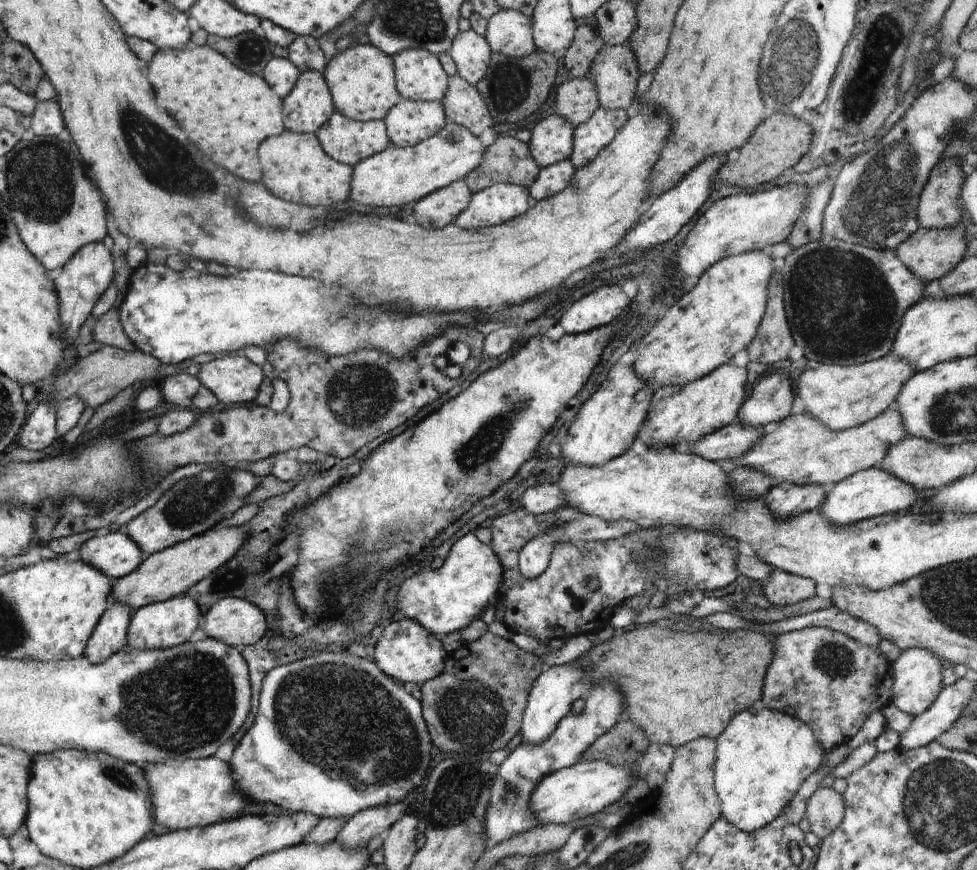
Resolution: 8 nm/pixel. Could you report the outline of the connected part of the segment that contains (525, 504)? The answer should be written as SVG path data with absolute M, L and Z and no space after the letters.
M557 484L534 486L526 494L522 494L519 507L534 516L552 514L558 508L566 506L566 496Z

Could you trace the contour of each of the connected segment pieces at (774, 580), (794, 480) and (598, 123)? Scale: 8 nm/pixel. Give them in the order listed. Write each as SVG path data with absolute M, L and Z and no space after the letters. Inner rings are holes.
M772 569L770 578L763 583L764 594L772 606L784 607L800 603L816 595L816 584L810 578L791 574L779 569Z
M894 407L865 424L838 432L824 428L816 418L808 414L789 415L766 429L760 442L734 459L737 465L772 476L779 483L824 486L841 482L860 470L880 466L888 448L907 436L902 416Z
M599 107L594 115L574 130L574 150L570 162L574 169L584 167L608 147L629 117L623 109L605 110Z

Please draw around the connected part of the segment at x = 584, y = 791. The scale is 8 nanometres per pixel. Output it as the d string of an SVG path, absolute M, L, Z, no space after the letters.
M606 760L577 762L568 768L552 772L536 786L530 798L530 810L540 824L571 824L622 801L633 778L632 765L620 766Z

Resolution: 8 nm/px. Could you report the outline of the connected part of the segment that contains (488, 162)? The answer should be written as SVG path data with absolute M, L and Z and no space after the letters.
M501 137L496 138L492 146L488 146L482 156L480 166L470 172L464 180L472 194L478 193L494 183L513 183L529 190L537 180L540 169L530 154L528 144L524 144L516 138Z

